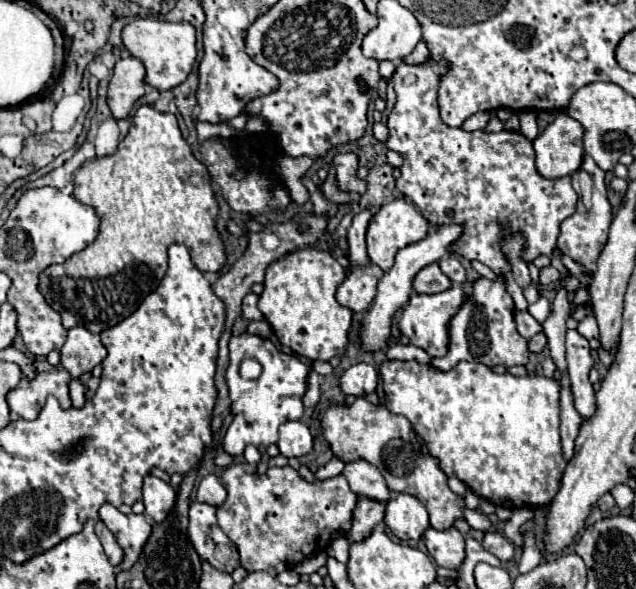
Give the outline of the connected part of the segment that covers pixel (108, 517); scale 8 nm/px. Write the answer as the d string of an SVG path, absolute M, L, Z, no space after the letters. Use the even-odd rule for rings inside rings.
M103 505L99 509L99 519L107 525L107 529L115 535L119 547L123 547L123 561L125 569L133 567L133 563L139 559L143 545L147 543L151 535L151 523L145 519L145 515L129 513L123 515L117 507L113 505Z

